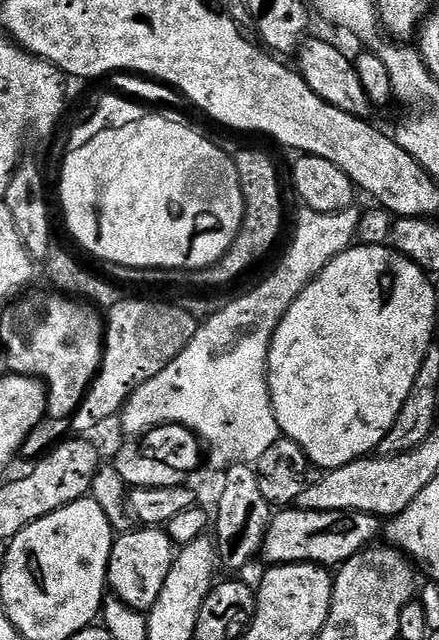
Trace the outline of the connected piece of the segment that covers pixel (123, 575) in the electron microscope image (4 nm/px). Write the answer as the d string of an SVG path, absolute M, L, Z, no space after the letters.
M135 528L111 543L111 555L107 565L107 584L110 593L129 604L134 610L149 612L165 588L165 576L175 562L176 543L170 533L163 528Z

